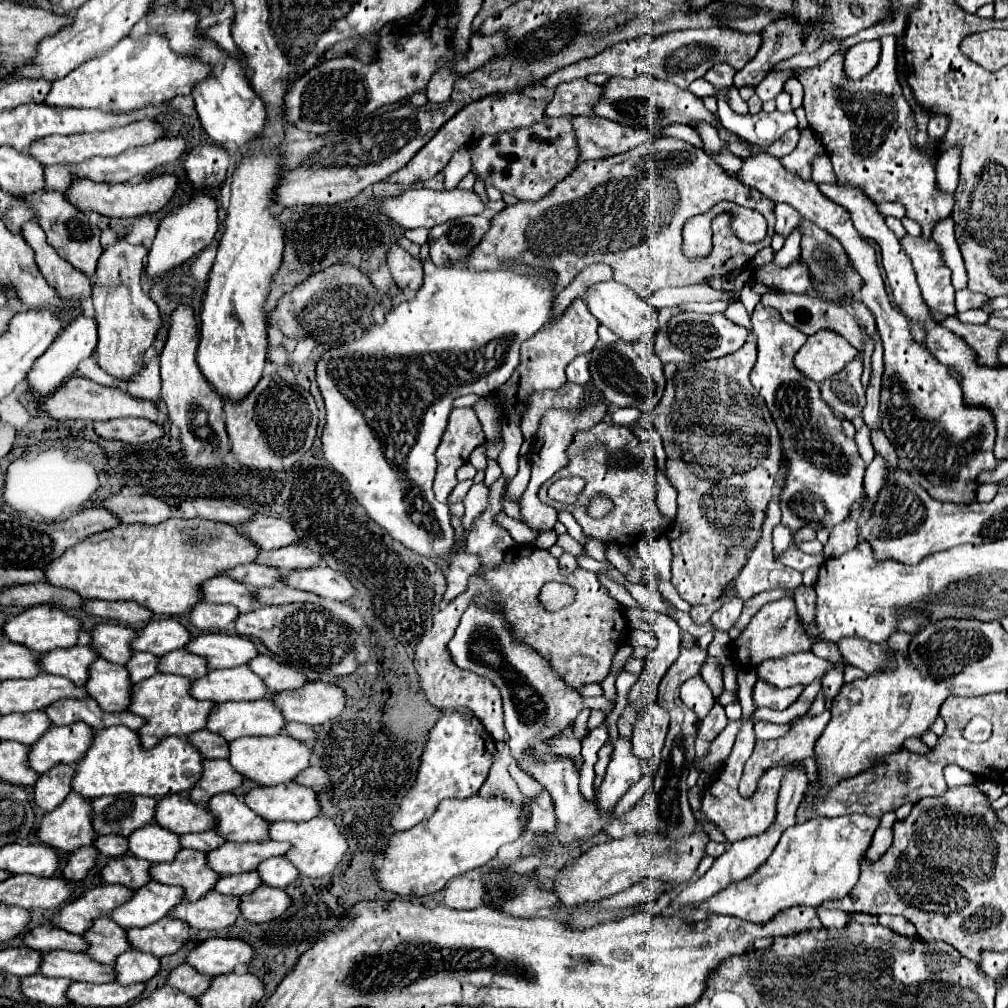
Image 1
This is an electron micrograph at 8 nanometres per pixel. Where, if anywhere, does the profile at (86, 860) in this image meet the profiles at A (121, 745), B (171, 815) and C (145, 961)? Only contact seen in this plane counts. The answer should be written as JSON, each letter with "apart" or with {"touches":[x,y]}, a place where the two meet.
{"A":"apart","B":"apart","C":"apart"}

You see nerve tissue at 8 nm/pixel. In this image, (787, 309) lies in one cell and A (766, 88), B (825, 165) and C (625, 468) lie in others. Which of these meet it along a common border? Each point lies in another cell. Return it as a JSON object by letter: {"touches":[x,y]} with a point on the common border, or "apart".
{"A":"apart","B":"apart","C":"apart"}

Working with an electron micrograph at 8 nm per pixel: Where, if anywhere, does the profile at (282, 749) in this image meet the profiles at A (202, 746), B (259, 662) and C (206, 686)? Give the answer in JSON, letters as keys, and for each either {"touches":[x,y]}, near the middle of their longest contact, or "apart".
{"A":{"touches":[228,750]},"B":"apart","C":"apart"}

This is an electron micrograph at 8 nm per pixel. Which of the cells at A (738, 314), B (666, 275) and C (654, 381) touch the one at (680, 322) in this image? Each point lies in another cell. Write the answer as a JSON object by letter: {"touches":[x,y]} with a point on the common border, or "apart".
{"A":{"touches":[736,323]},"B":"apart","C":{"touches":[658,358]}}

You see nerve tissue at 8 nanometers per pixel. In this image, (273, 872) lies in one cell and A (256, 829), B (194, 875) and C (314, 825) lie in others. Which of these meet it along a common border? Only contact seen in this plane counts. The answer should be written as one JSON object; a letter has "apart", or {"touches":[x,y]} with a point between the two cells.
{"A":"apart","B":"apart","C":{"touches":[291,865]}}

